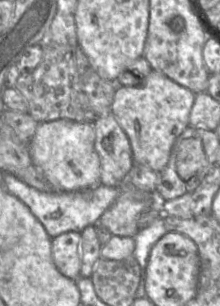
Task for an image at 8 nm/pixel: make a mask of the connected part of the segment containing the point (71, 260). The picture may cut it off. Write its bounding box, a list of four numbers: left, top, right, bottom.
[51,231,81,281]

